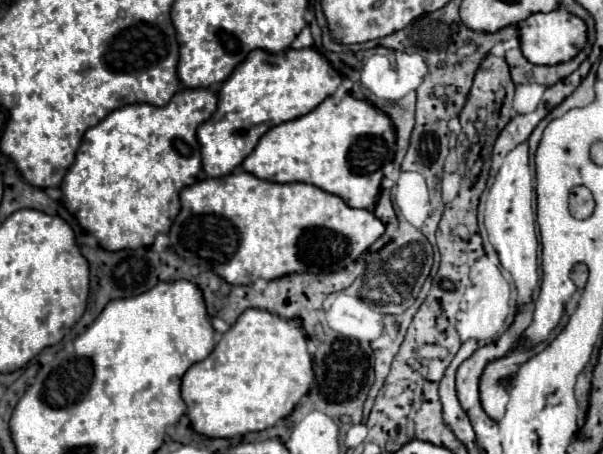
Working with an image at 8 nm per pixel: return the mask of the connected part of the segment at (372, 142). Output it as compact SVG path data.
M346 95L340 101L328 97L314 111L298 119L274 125L270 131L266 131L266 135L262 135L262 139L258 141L258 147L254 147L254 151L244 159L242 169L266 181L310 183L326 193L338 195L348 207L372 209L384 177L382 167L394 159L394 147L396 147L396 135L386 113L378 111L368 101L354 99L352 95Z

